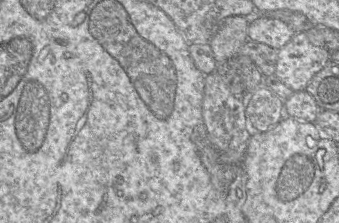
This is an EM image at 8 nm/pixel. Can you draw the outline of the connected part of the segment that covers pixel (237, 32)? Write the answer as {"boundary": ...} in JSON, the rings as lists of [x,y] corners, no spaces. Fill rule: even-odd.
{"boundary":[[[244,16],[226,17],[209,41],[217,64],[234,57],[247,41],[248,21]]]}

